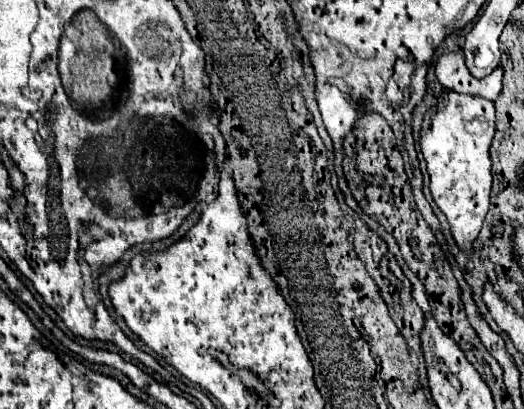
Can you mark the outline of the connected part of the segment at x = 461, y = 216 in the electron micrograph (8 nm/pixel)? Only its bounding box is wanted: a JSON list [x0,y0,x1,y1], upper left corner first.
[420,89,496,250]

